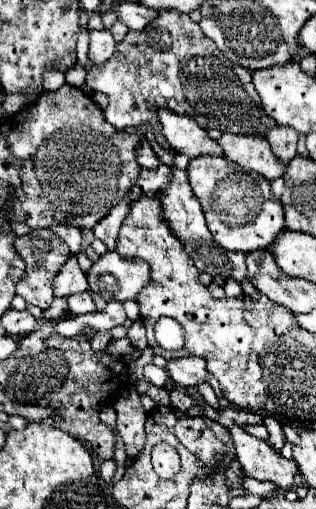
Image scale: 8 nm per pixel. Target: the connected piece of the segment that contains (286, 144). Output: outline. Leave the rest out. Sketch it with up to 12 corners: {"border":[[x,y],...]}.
{"border":[[287,127],[267,133],[271,149],[283,163],[297,155],[299,133]]}

